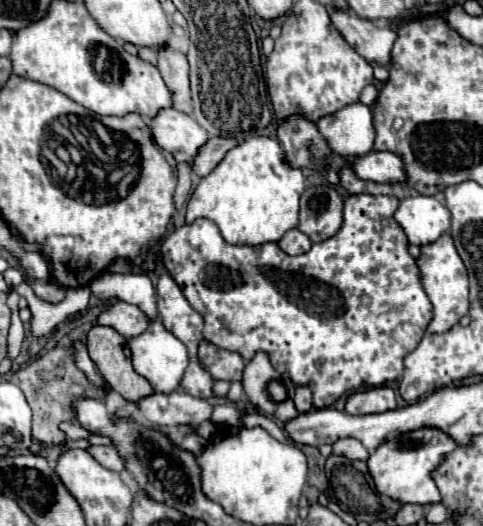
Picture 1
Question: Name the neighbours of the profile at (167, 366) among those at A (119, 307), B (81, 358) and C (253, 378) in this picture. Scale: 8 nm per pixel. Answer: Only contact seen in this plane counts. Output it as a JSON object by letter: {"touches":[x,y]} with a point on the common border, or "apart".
{"A":{"touches":[142,332]},"B":"apart","C":"apart"}

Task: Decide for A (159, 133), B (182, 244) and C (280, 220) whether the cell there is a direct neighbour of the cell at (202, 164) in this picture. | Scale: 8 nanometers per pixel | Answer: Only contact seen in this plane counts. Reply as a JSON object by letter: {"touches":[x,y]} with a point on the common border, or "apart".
{"A":{"touches":[198,150]},"B":"apart","C":{"touches":[219,161]}}

